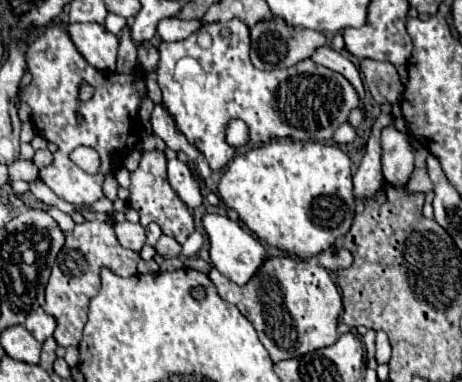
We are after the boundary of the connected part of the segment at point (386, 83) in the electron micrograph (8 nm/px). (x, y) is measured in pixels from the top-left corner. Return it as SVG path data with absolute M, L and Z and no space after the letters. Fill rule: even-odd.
M363 59L361 71L365 75L365 85L377 103L397 103L401 99L403 85L393 63Z

